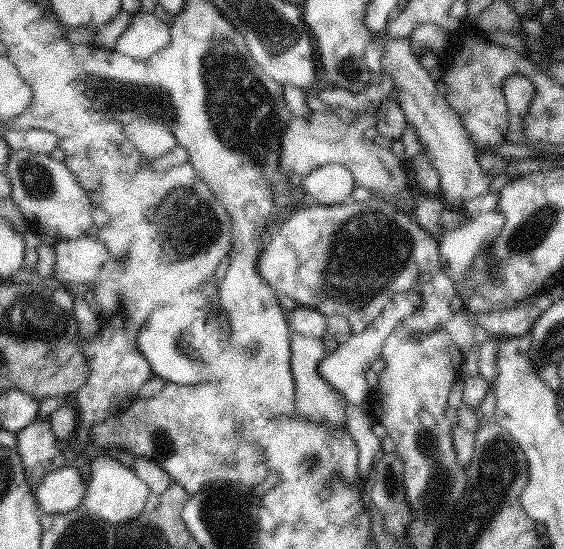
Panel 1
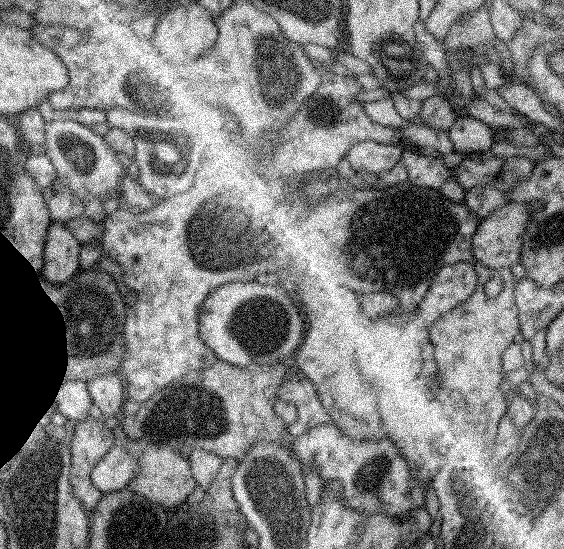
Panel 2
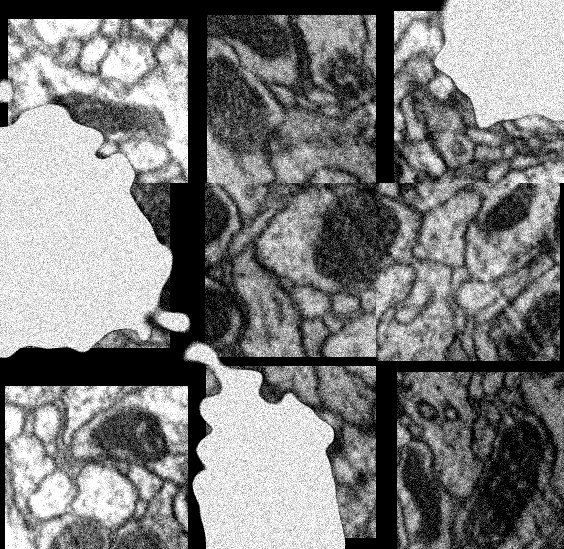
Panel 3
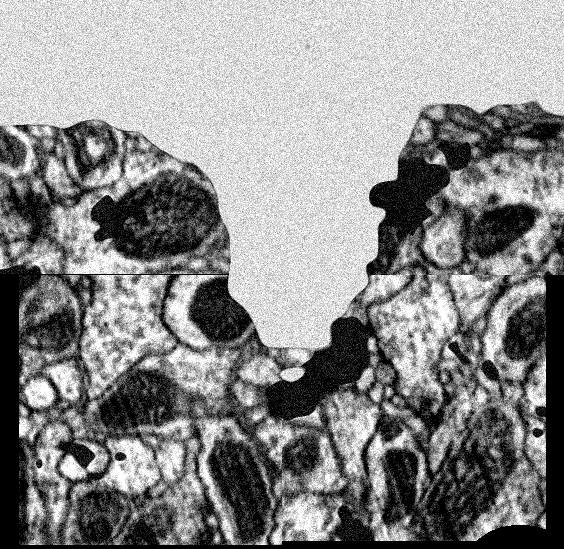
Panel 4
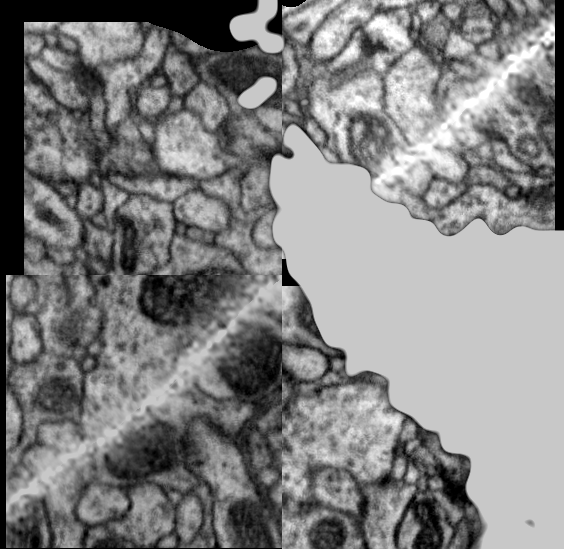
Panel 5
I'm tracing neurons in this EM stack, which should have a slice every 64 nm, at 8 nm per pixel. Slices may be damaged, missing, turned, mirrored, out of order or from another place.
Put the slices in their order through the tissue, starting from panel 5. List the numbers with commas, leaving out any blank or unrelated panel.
5, 4, 2, 3, 1

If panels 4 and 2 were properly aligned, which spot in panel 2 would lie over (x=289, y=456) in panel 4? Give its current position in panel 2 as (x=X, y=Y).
(x=361, y=482)

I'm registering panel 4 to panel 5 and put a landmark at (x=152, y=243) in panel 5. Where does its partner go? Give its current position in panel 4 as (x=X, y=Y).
(x=101, y=158)

